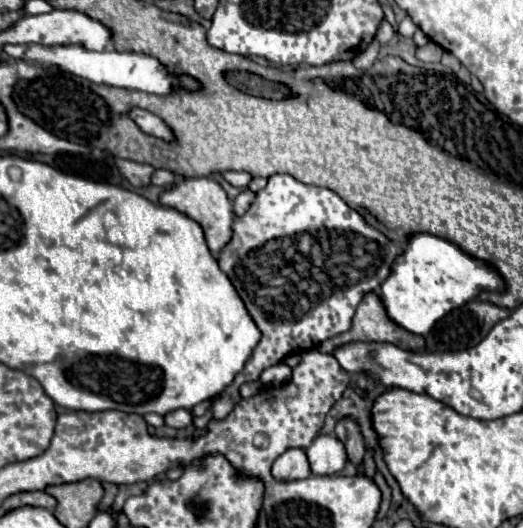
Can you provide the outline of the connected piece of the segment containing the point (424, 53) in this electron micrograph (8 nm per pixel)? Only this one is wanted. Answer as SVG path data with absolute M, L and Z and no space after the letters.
M430 41L428 45L418 47L416 57L418 57L420 61L430 61L430 63L436 63L436 61L440 61L442 53L444 53L444 49L442 49L440 45L436 45L436 43L432 43L432 41Z

